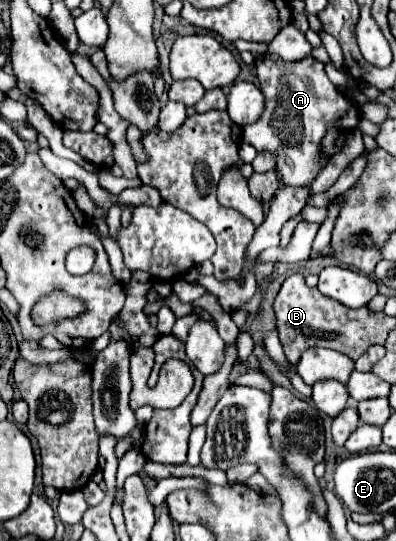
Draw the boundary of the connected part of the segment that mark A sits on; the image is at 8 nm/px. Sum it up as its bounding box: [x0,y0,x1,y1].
[242,52,360,186]

